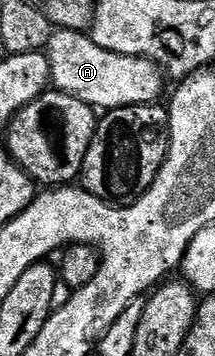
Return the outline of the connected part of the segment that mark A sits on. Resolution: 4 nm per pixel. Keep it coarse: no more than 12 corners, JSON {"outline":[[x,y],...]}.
{"outline":[[56,29],[54,89],[100,111],[149,106],[165,74]]}

